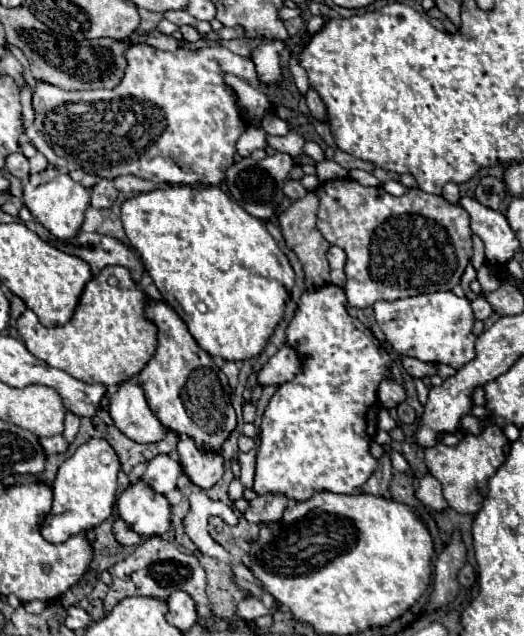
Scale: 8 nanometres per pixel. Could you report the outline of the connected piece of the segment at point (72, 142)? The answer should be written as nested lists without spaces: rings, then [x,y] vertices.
[[[146,44],[130,46],[124,56],[128,66],[124,70],[122,84],[112,90],[62,90],[48,82],[36,82],[36,120],[30,128],[26,128],[26,134],[36,150],[48,158],[50,166],[66,172],[82,168],[86,174],[96,174],[100,178],[132,174],[154,184],[222,184],[226,168],[234,162],[236,140],[248,128],[244,116],[236,108],[236,92],[224,82],[224,72],[230,72],[256,88],[260,82],[252,58],[242,58],[224,46],[162,52]]]

